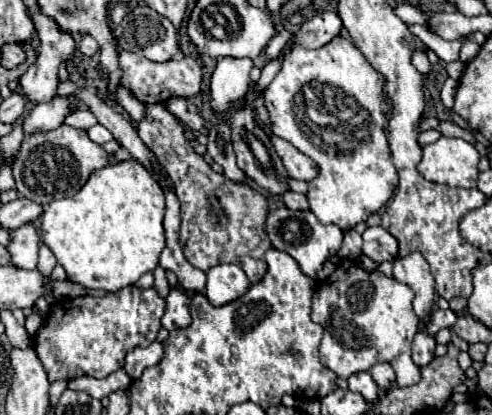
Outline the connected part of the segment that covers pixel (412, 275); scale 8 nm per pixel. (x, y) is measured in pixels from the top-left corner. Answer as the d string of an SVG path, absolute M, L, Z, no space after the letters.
M419 253L397 257L393 261L393 279L409 285L415 293L413 311L419 319L427 319L435 305L435 281L427 267L427 261Z

